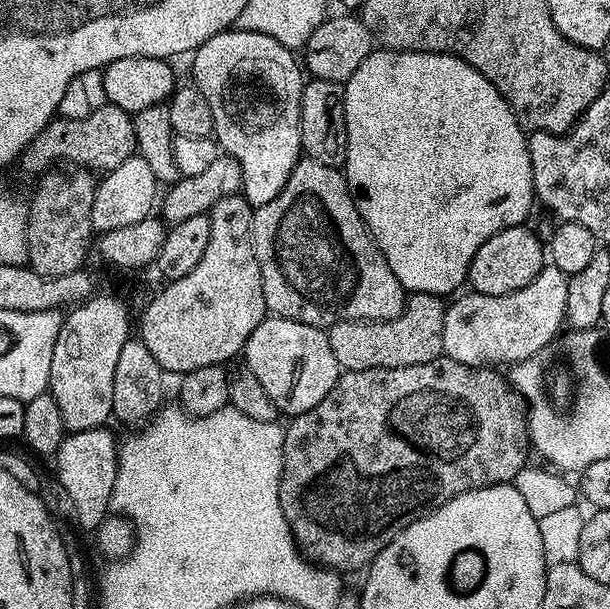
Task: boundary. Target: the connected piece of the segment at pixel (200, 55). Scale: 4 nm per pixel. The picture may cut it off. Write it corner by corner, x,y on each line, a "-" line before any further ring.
240,29
220,31
218,35
208,39
203,46
197,48
191,55
191,60
193,59
192,86
197,87
199,93
203,93
203,97
207,97
207,105
211,105
211,113
215,117
219,117
215,123
216,138
221,141
229,139
228,154
236,157
241,170
240,194
244,195
247,202
249,202
249,206
254,209
267,205
267,201
275,201
275,197
279,197
283,185
287,185
287,177
291,177
297,160
302,158
303,155
301,150
301,91
305,87
306,80
301,79
303,67
298,60
297,63
293,60
293,55
294,52
290,48
279,45
279,41
275,41
275,37
267,37
263,33
251,33

